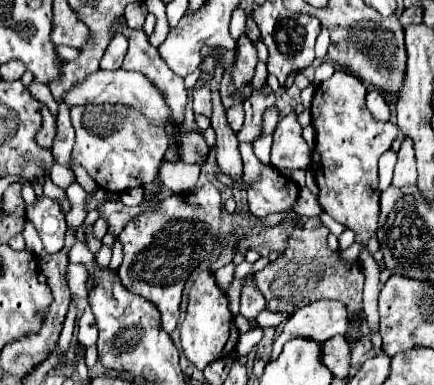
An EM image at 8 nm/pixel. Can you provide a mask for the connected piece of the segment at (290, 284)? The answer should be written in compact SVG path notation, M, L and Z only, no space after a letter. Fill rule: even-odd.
M300 217L294 225L294 229L288 235L288 243L284 253L268 263L260 273L256 273L256 285L266 297L266 309L288 313L292 315L300 307L322 301L322 299L334 299L346 305L350 327L346 331L346 341L352 347L356 341L360 341L360 333L356 329L356 323L362 315L362 285L364 275L358 261L344 263L340 261L340 255L330 251L326 245L326 235L330 231L320 223L318 217Z

